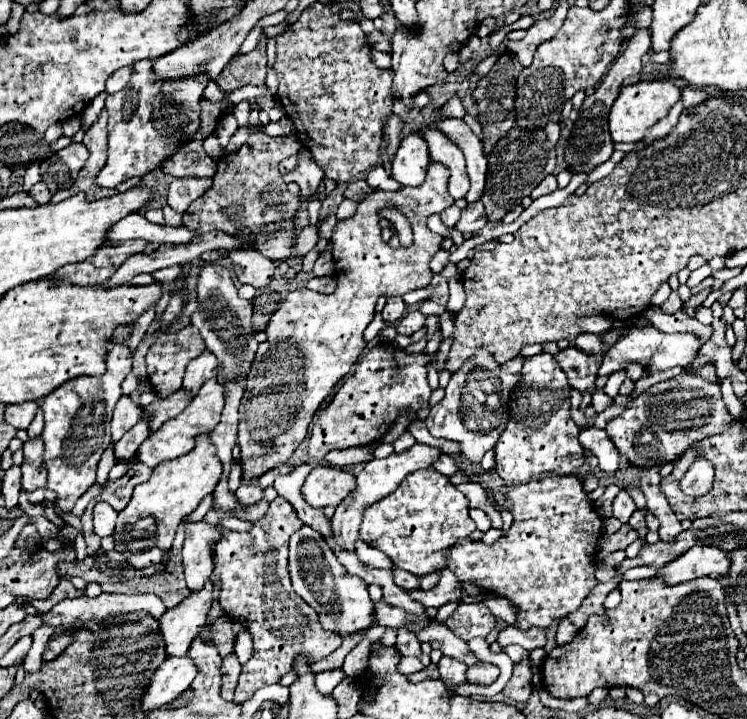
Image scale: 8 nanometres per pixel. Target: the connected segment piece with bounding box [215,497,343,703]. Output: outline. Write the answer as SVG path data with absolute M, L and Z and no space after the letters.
M277 497L275 501L271 501L271 507L269 507L267 515L261 521L257 521L249 533L227 531L221 537L221 541L217 543L215 571L221 577L219 603L221 603L227 617L235 617L251 633L253 643L255 643L253 657L243 665L243 671L239 675L239 683L237 683L235 699L233 699L235 703L247 701L257 689L261 689L265 685L279 683L279 679L293 669L295 657L299 653L307 653L311 661L319 661L319 659L331 655L343 643L343 637L339 637L335 633L329 633L329 631L323 631L323 627L319 623L319 617L313 611L313 607L309 607L293 591L293 585L291 585L291 579L289 579L289 569L287 569L287 543L289 543L289 537L301 527L303 527L303 521L297 517L291 503L285 501L283 497Z

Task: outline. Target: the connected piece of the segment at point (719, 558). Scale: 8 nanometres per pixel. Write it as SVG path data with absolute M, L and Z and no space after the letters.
M693 547L687 553L683 553L679 559L667 563L659 577L669 583L677 585L683 581L691 581L697 577L723 577L729 573L729 557L717 549L717 547Z

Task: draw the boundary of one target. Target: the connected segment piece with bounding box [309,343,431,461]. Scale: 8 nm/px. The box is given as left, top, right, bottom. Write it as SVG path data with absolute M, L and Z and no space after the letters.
M381 343L369 349L355 373L343 381L333 401L315 421L309 439L309 457L323 461L329 451L365 447L381 441L385 431L395 423L403 409L417 413L419 409L427 407L431 397L431 387L427 383L427 361L427 355L407 355L395 349L391 343Z

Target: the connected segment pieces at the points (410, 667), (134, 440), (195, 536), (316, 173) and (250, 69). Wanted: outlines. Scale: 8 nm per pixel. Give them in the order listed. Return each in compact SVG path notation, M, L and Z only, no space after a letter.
M403 657L403 661L399 663L399 671L405 675L411 675L411 673L417 673L423 669L425 669L425 665L421 663L419 657Z
M143 417L131 431L127 431L117 443L113 443L115 459L119 459L119 461L131 459L131 457L137 453L139 445L141 445L147 437L149 437L149 427L147 427L147 421L145 421L145 417Z
M205 521L191 523L185 531L185 545L183 545L183 567L185 567L185 581L189 591L201 591L205 581L213 571L213 555L209 543L219 537L219 529Z
M307 151L299 153L299 165L295 167L295 171L291 171L289 175L283 177L285 181L295 181L301 189L301 195L305 199L311 199L317 195L317 189L323 181L323 171L315 165L315 161L309 157Z
M261 37L257 49L247 55L235 57L217 79L219 89L233 91L243 85L265 85L267 75L267 53L265 53L265 37Z

